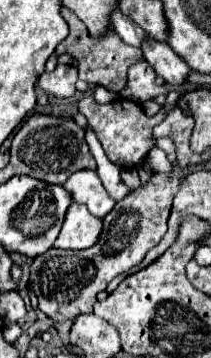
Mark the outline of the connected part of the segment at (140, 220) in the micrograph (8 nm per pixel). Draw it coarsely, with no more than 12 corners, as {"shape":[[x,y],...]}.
{"shape":[[190,169],[152,175],[104,217],[84,251],[48,249],[28,289],[52,321],[92,313],[96,295],[168,229]]}

